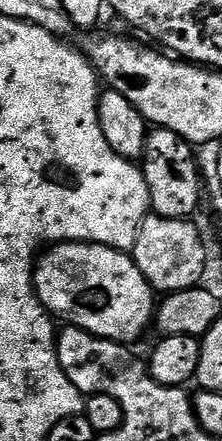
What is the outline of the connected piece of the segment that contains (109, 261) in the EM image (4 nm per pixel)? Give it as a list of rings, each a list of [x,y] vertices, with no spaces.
[[[61,242],[44,249],[38,255],[33,266],[33,281],[35,295],[48,314],[56,319],[67,318],[63,320],[98,338],[135,344],[131,342],[137,341],[147,329],[152,329],[152,320],[156,317],[157,294],[145,276],[141,276],[141,268],[137,268],[130,253],[115,250],[112,246],[96,246],[94,242]]]

